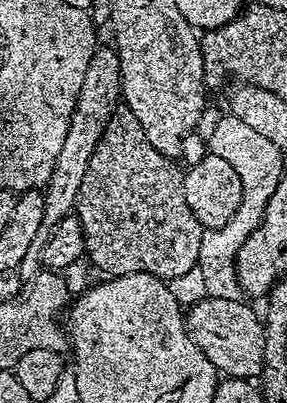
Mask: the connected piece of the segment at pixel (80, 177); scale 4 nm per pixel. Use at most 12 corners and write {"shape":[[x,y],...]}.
{"shape":[[96,48],[17,277],[34,281],[121,105],[119,55]]}

